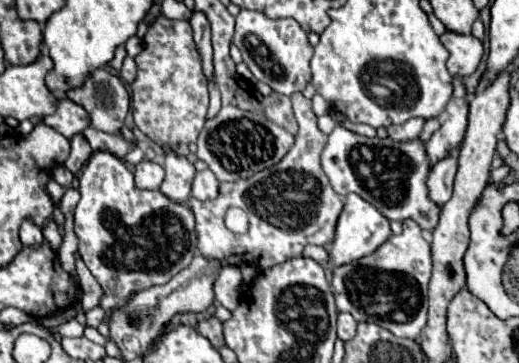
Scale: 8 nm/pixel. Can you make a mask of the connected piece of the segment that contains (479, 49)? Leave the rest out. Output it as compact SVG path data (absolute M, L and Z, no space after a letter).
M445 31L441 35L441 43L445 45L445 49L451 55L447 59L447 69L451 71L451 75L461 75L461 77L471 75L477 69L481 57L485 53L483 43L477 37L473 37L471 33L461 35L461 33L453 33L453 31Z

